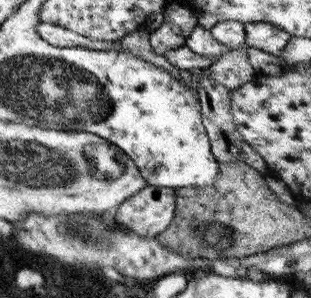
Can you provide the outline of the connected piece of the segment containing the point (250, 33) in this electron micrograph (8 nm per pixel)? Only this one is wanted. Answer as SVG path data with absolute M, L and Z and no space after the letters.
M247 22L243 23L243 27L246 44L276 57L282 56L282 51L286 50L286 43L291 37L291 34L272 23Z

